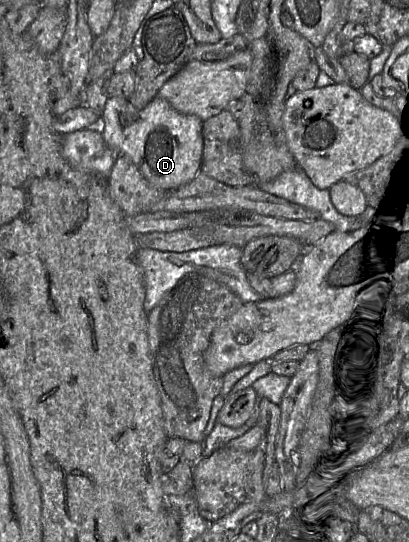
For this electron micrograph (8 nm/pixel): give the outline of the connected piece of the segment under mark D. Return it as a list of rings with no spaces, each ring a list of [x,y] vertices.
[[[156,96],[146,107],[138,110],[129,99],[109,97],[103,109],[100,124],[103,126],[103,138],[107,146],[119,152],[120,155],[127,156],[147,181],[166,190],[167,194],[188,184],[200,172],[204,149],[203,120],[195,115],[178,112],[163,98]]]

